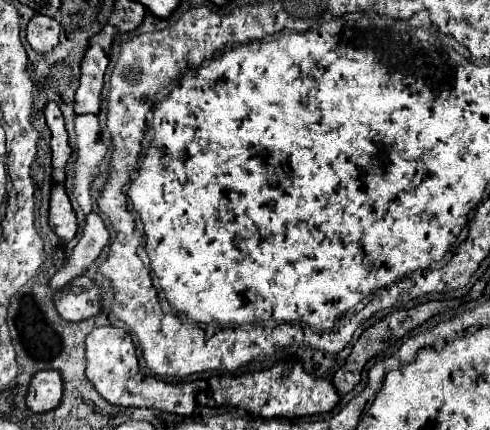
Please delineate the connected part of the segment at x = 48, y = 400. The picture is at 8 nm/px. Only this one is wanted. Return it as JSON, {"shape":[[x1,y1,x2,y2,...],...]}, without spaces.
{"shape":[[41,370,31,378,25,402,31,412,47,412,61,402,61,394,63,394,61,374,57,374,55,370]]}

